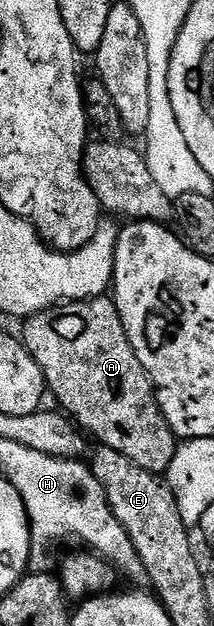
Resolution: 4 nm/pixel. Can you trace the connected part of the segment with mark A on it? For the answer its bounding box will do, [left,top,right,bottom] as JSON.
[21,297,177,472]

